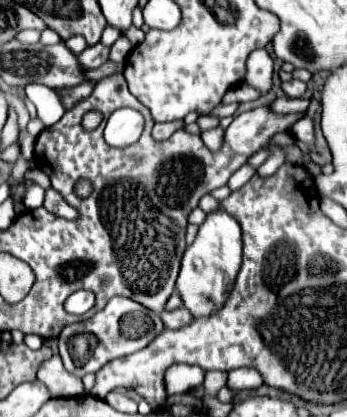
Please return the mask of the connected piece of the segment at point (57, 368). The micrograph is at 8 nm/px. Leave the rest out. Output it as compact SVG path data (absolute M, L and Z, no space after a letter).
M58 354L54 356L42 362L42 366L38 368L38 380L46 384L52 398L82 396L84 394L82 380L78 380L76 376L70 376L62 366L62 360L58 358Z

